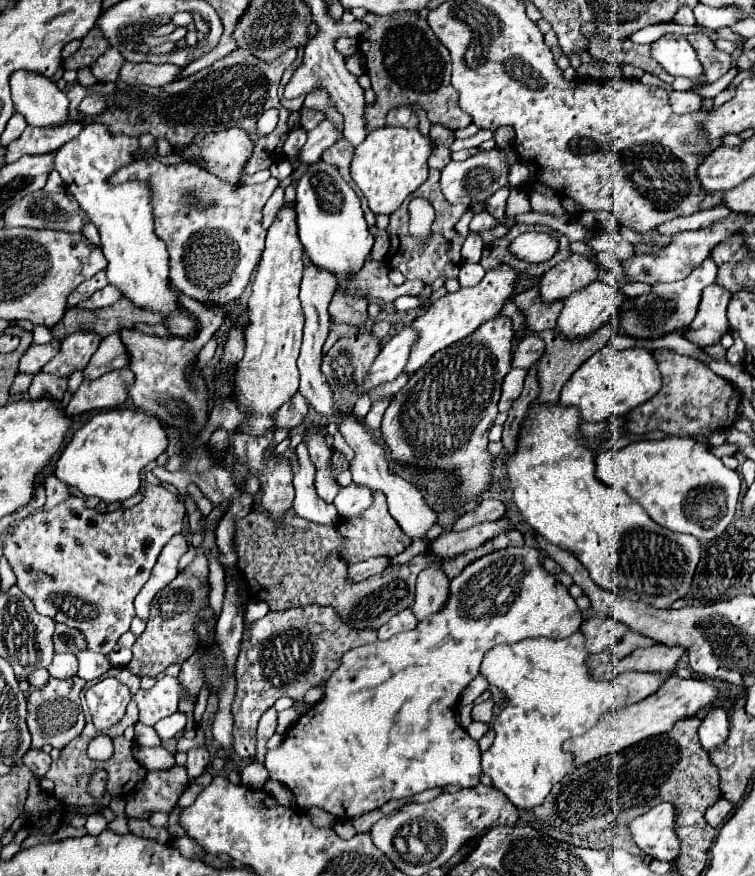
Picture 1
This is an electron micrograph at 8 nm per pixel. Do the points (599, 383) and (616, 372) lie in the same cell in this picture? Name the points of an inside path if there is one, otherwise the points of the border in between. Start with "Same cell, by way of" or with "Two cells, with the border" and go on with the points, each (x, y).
Same cell, by way of (597, 381)

